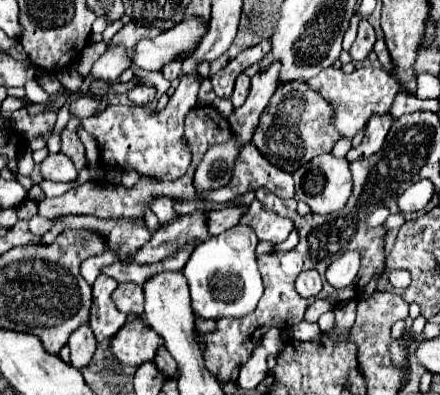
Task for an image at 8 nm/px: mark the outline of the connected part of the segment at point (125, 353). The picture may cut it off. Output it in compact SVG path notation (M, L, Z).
M140 320L126 322L126 326L120 328L120 334L112 338L110 352L120 362L126 362L130 366L140 366L142 362L148 362L154 358L156 348L162 344L162 338L148 326L144 326Z

